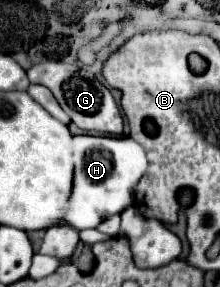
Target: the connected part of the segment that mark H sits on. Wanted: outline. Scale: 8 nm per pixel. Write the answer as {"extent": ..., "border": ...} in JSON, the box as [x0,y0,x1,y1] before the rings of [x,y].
{"extent":[65,136,147,228],"border":[[[75,136],[75,182],[73,196],[65,214],[65,220],[77,228],[97,228],[105,218],[121,214],[133,204],[133,190],[147,170],[147,154],[133,138],[109,138],[109,136]]]}

